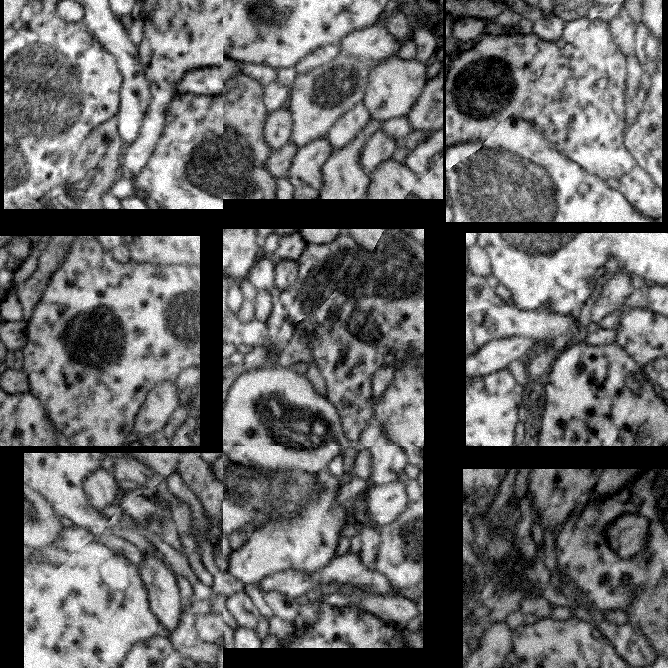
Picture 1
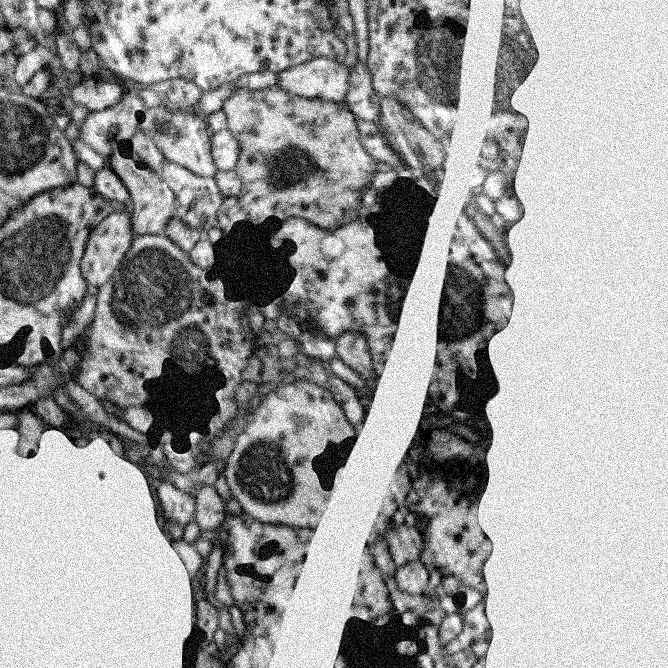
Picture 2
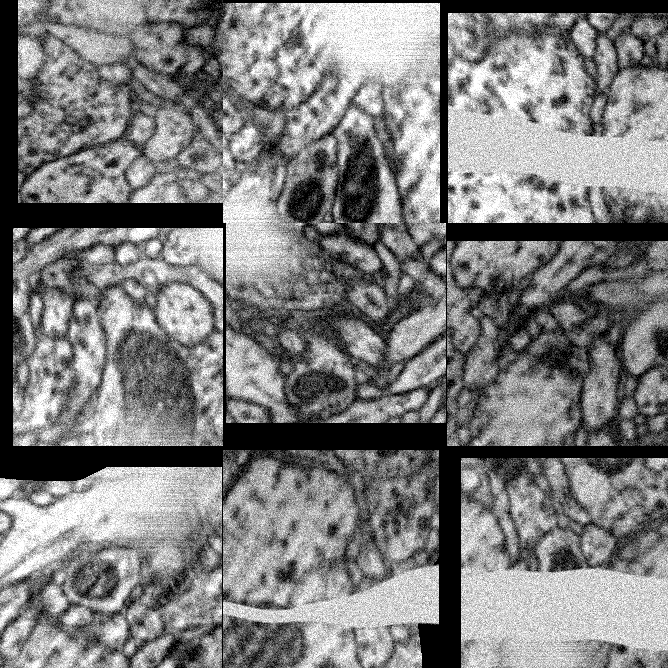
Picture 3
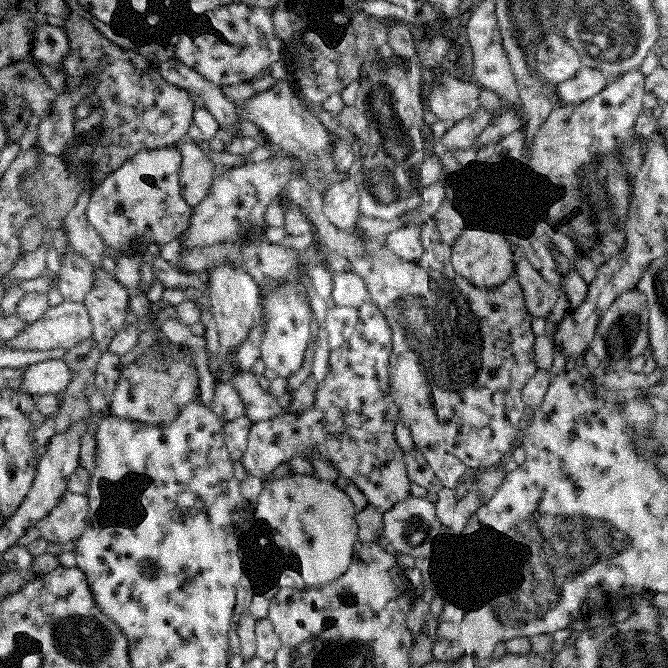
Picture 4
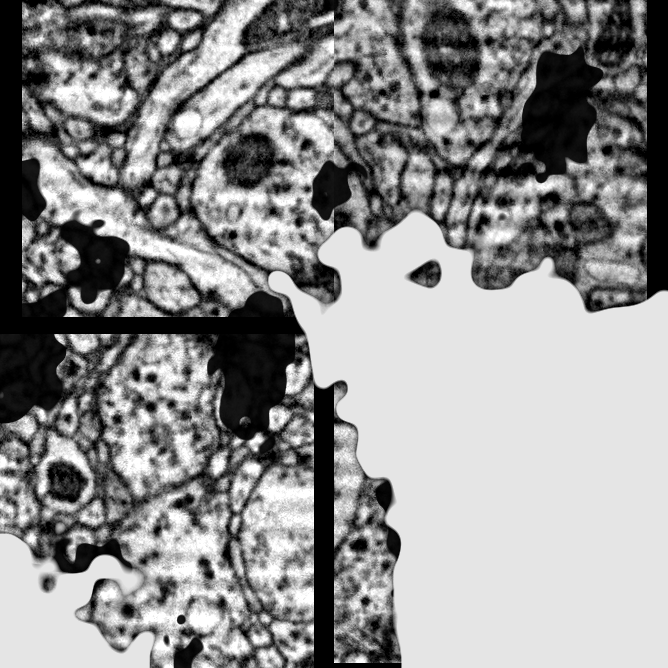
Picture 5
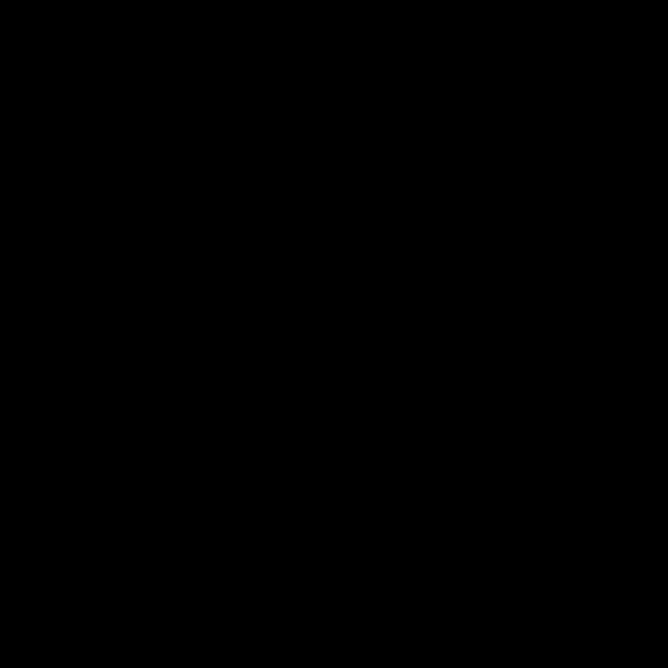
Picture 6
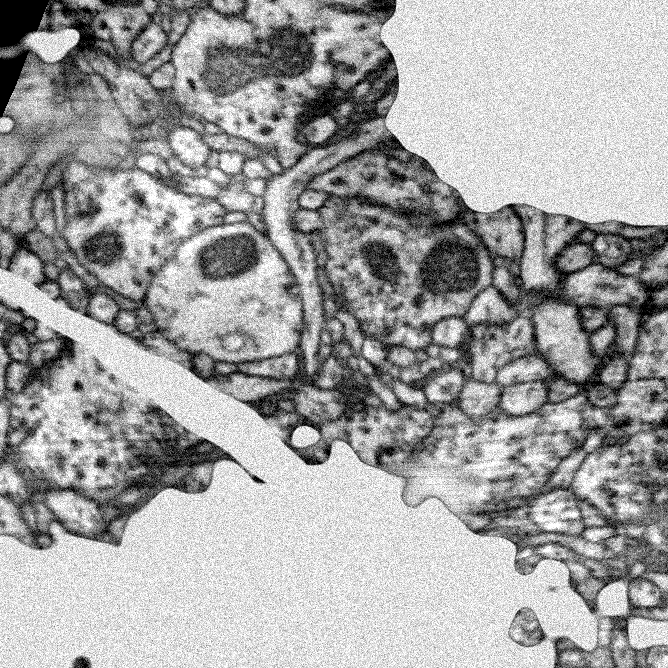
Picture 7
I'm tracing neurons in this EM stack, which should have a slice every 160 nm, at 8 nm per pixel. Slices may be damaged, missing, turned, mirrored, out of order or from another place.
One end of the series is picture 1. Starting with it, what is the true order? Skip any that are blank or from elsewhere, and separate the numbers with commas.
1, 2, 7, 5, 3, 4

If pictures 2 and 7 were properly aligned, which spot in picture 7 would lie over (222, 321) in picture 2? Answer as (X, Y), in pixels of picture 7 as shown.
(379, 302)

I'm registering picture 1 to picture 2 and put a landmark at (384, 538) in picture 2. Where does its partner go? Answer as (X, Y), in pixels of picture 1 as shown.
(239, 493)

